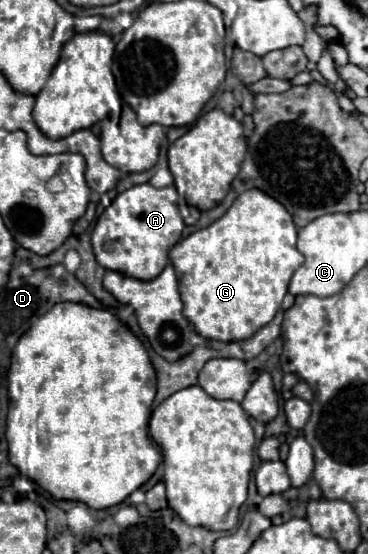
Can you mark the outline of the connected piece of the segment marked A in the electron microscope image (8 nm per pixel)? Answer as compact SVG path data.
M142 183L122 191L94 225L92 249L96 261L108 271L118 271L134 279L150 281L158 277L168 263L170 249L178 243L184 229L176 199L178 193L174 185L156 189Z

